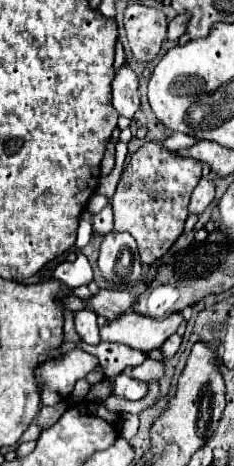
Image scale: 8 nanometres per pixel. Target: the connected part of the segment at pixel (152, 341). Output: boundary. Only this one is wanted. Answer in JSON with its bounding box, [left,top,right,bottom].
[101,313,183,351]

